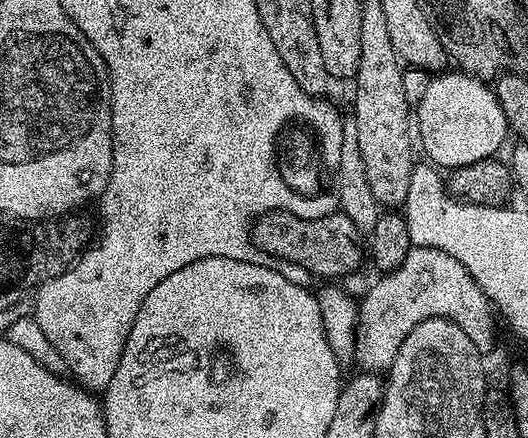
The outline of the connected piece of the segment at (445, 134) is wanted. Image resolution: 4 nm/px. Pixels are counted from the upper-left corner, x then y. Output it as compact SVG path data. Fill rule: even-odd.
M443 73L438 76L443 85L447 85L447 113L435 121L437 131L432 133L428 126L429 144L434 144L434 151L447 155L452 160L471 161L475 156L490 152L491 146L503 135L505 108L498 98L486 91L482 82L463 73L451 75ZM483 86L483 87L482 87ZM445 125L445 131L441 129Z

